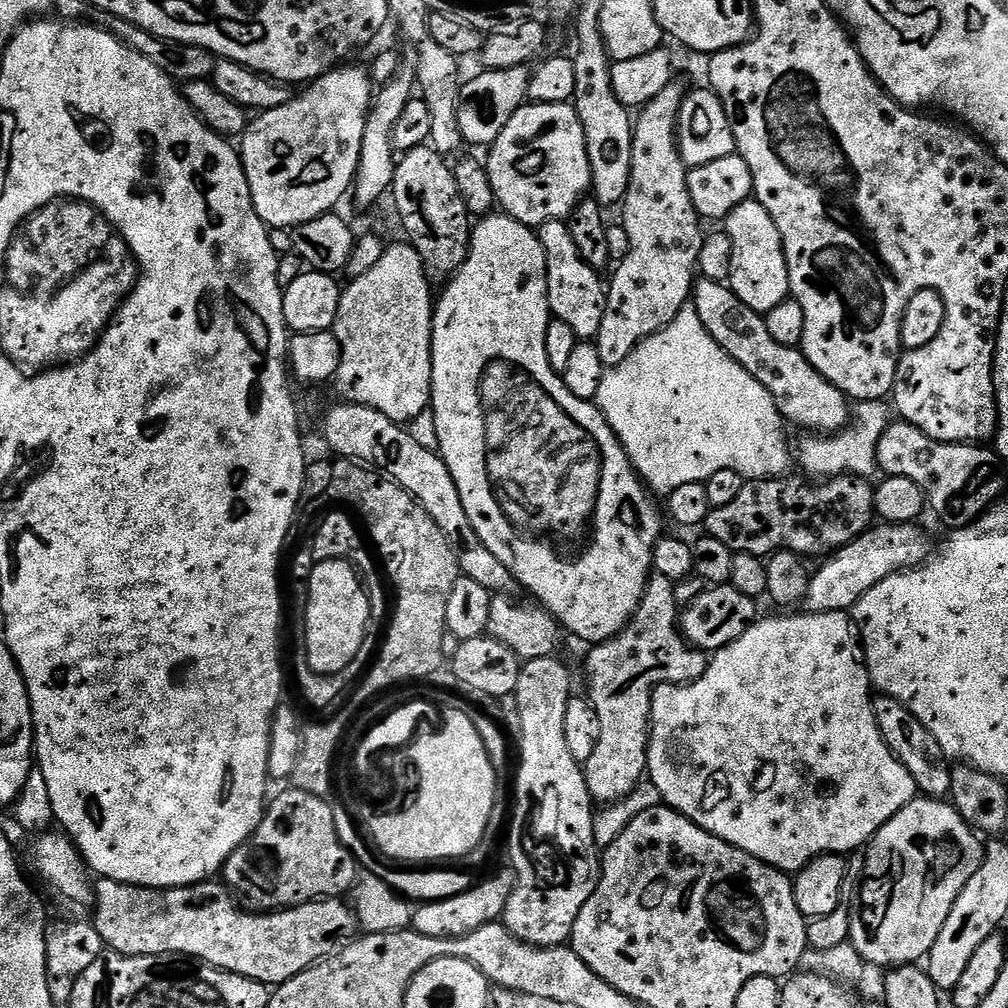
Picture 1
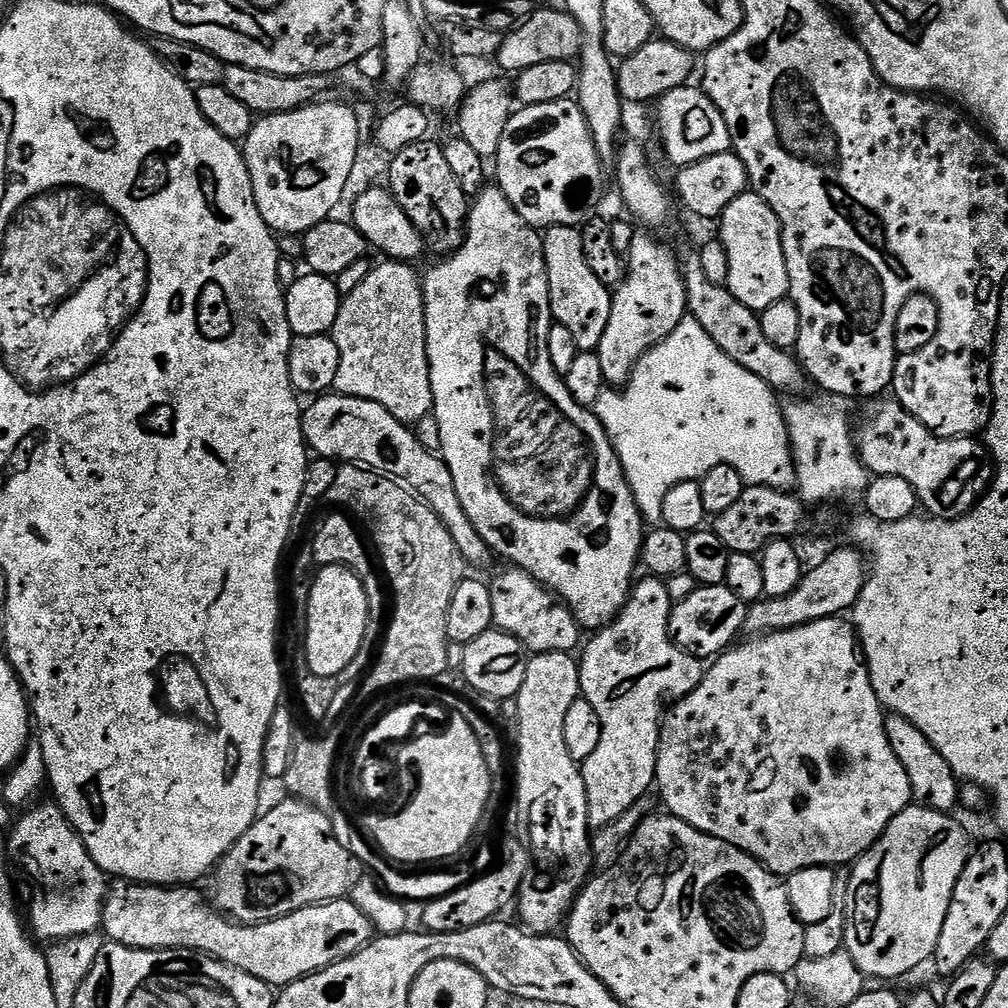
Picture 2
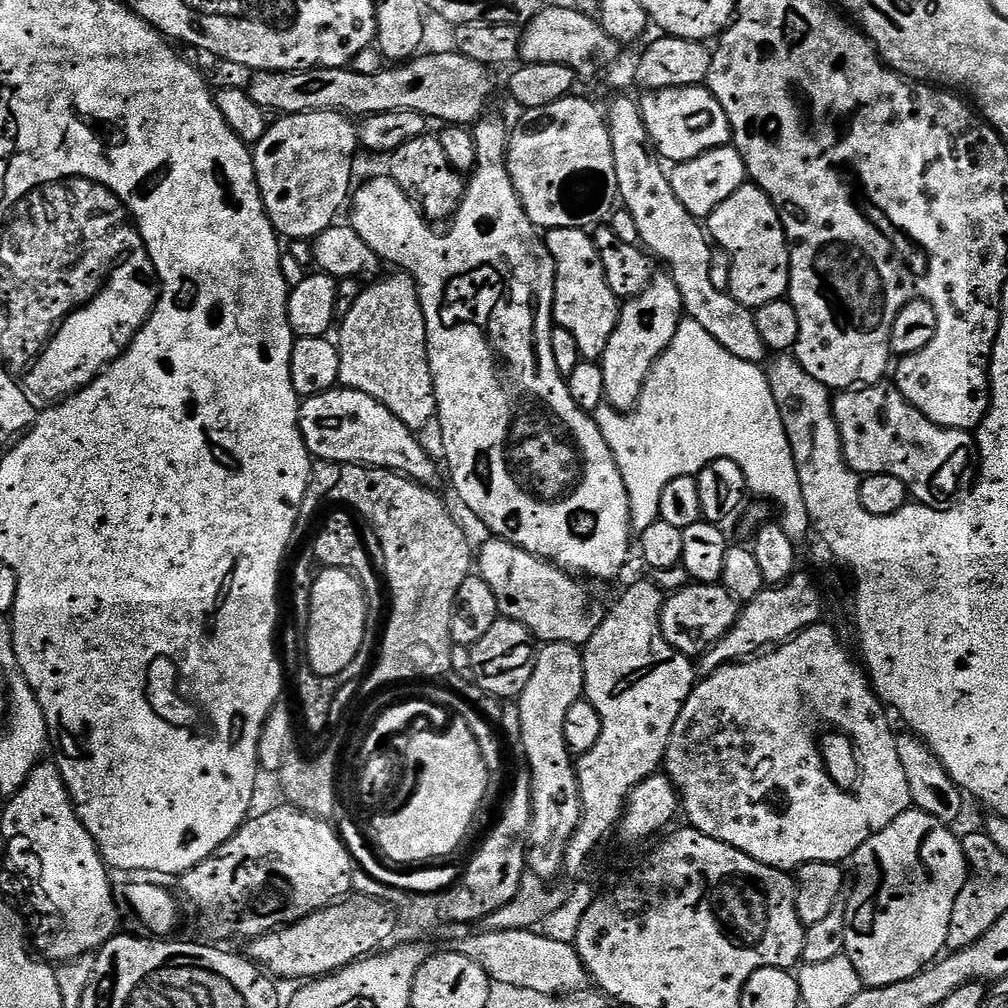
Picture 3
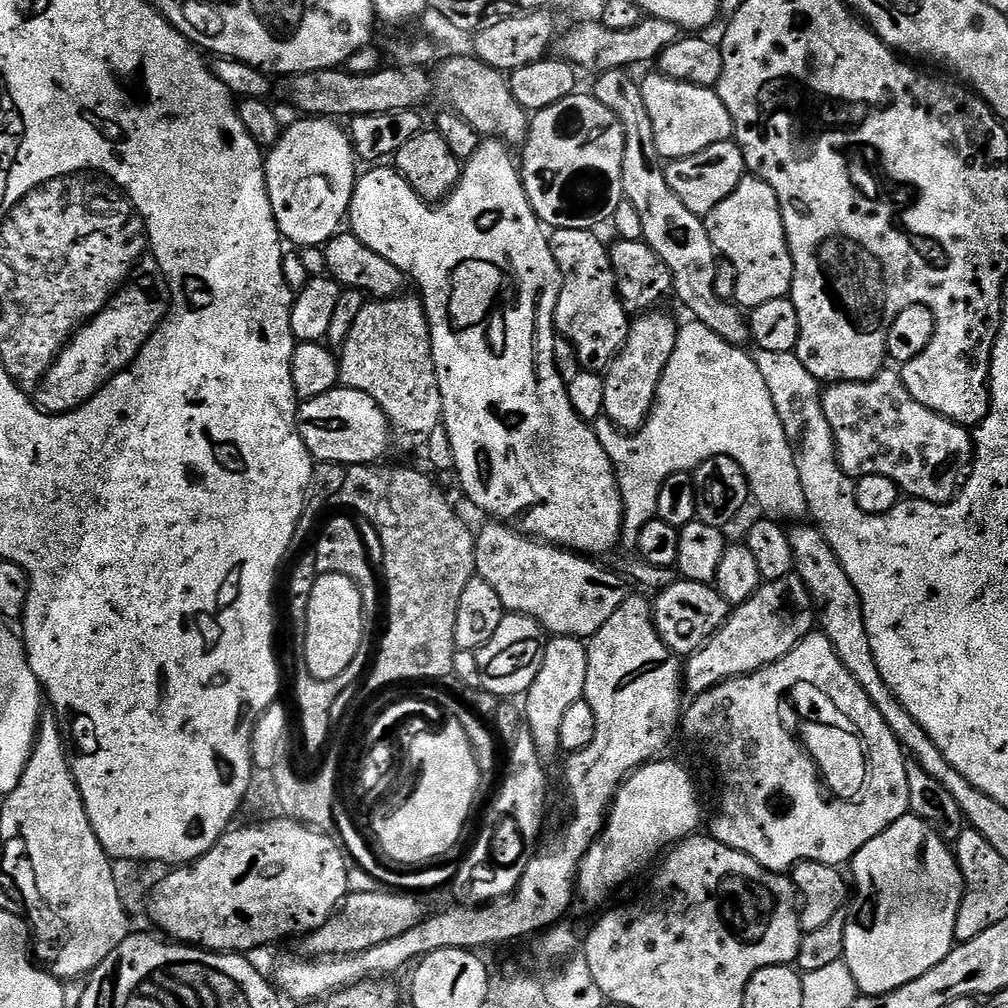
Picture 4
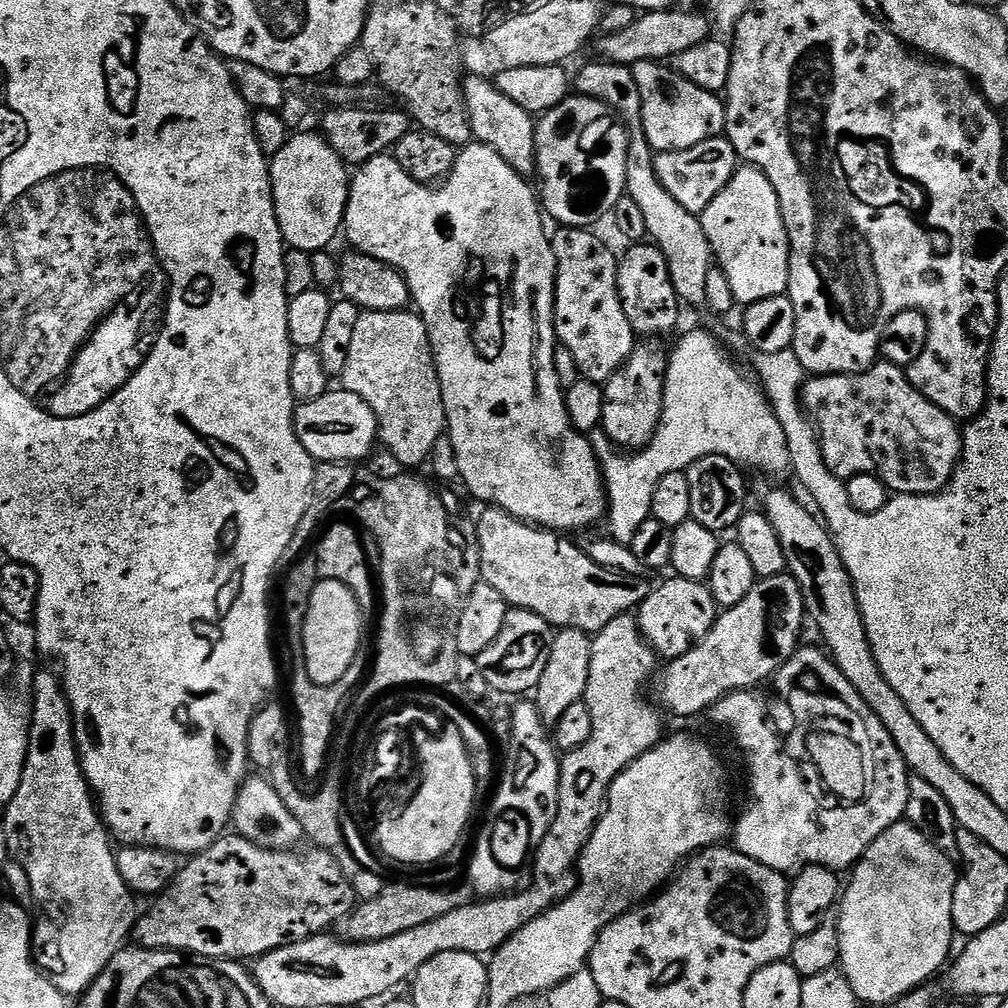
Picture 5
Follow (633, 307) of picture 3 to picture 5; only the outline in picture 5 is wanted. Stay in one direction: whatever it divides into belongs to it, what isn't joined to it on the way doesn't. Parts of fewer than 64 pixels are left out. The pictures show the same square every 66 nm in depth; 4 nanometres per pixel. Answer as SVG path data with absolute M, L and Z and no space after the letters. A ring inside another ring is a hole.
M637 343L628 361L603 385L602 432L621 450L645 448L660 425L664 409L664 376L668 373L669 353L663 352L656 344L659 343Z

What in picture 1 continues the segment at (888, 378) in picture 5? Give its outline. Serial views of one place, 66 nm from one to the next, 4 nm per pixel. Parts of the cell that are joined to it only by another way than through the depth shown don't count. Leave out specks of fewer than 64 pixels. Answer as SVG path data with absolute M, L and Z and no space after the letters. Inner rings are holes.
M902 419L889 423L882 434L876 444L876 462L884 476L910 478L910 482L917 484L924 492L927 507L931 511L933 508L937 518L952 530L973 524L1006 492L1000 473L1006 464L991 447L939 444Z

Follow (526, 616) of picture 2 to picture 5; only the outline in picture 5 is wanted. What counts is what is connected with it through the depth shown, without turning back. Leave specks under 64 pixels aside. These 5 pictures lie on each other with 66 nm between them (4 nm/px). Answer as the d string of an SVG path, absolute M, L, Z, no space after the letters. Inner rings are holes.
M488 506L483 510L485 512L474 529L475 537L480 541L481 581L494 586L494 590L506 598L509 606L530 610L538 614L538 618L546 618L553 629L577 628L589 634L601 632L606 625L614 622L614 618L639 609L640 603L652 592L653 585L647 584L649 581L645 577L622 574L618 570L606 570L606 566L598 566L598 562L591 560L579 543L571 544L567 535L537 528L534 524L503 512L501 508Z

